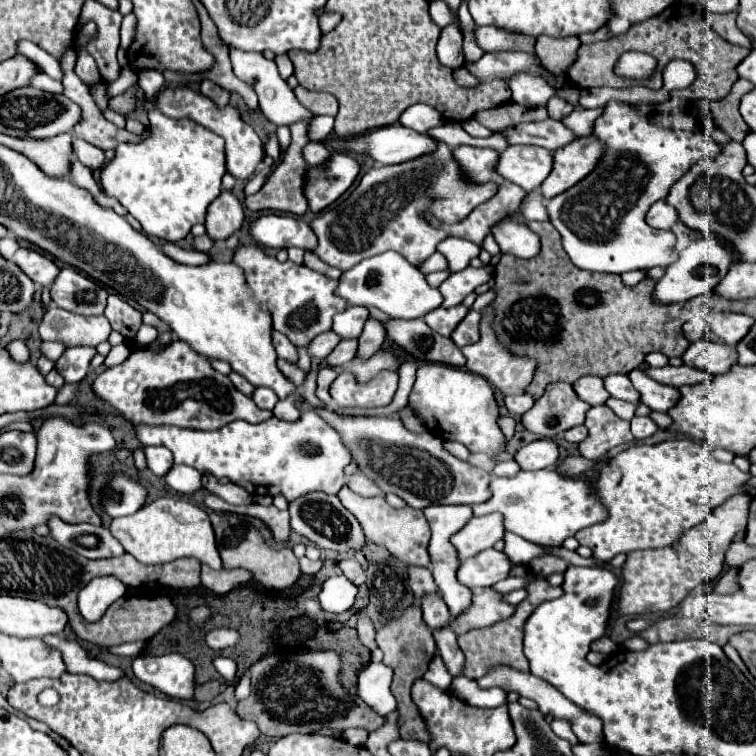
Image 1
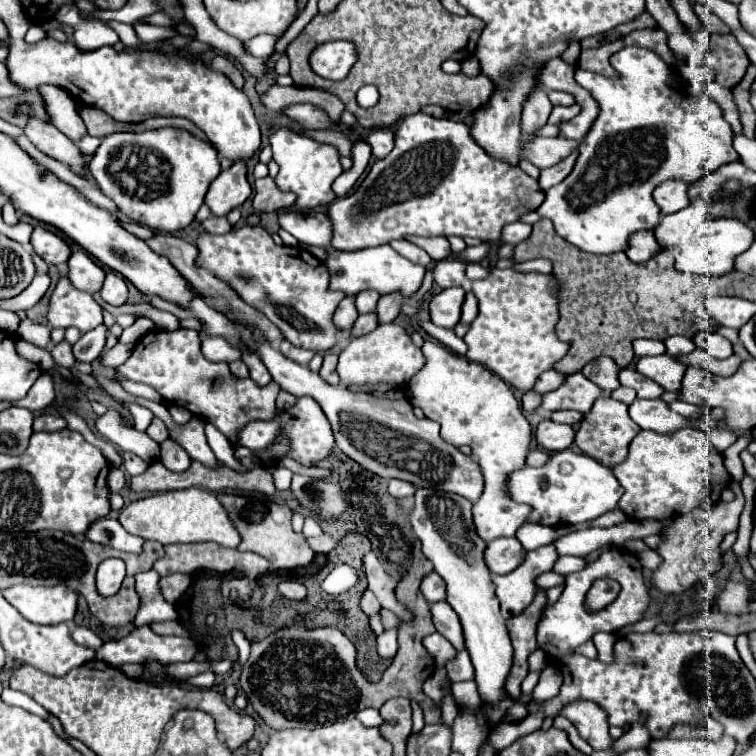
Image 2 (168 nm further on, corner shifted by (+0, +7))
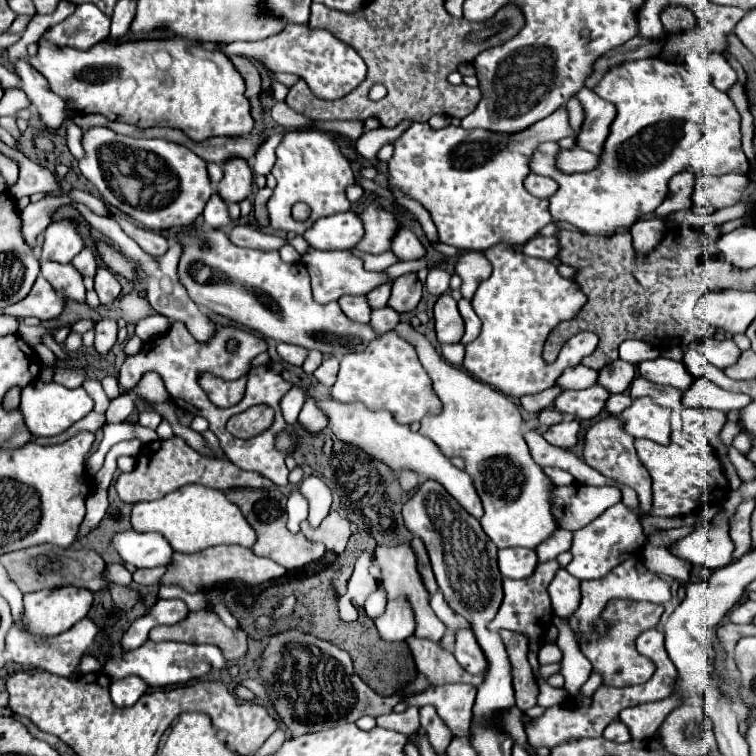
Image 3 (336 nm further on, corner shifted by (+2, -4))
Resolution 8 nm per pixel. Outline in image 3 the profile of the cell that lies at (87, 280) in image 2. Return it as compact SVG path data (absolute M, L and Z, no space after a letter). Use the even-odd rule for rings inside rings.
M85 247L75 259L73 259L73 267L81 273L81 277L95 277L97 273L97 259L95 259L95 249L93 247Z

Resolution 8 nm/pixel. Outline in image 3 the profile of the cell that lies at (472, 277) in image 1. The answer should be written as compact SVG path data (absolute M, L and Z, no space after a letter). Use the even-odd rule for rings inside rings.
M439 267L431 269L429 275L427 275L427 281L425 281L427 291L433 293L433 295L443 295L443 293L447 293L447 291L449 291L449 279L451 279L451 275L449 275L447 271L443 271L443 269L439 269Z

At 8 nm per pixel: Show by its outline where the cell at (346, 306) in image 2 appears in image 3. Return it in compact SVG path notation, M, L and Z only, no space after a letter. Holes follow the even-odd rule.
M345 295L339 299L339 305L343 309L343 313L355 321L355 323L369 323L369 317L371 317L371 309L367 305L367 299L365 295L357 295L357 297L351 297L351 295Z

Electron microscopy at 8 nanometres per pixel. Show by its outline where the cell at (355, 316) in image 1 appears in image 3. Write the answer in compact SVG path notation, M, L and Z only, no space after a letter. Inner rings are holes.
M391 285L373 289L373 291L367 295L369 307L371 307L371 309L381 309L381 307L385 307L385 305L387 305L387 299L389 299L389 293L391 293Z

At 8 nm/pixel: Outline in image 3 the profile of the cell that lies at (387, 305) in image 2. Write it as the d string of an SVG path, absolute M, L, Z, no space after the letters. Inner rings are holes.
M415 273L403 275L403 277L395 279L387 305L393 311L397 311L399 315L403 315L407 311L413 311L417 307L419 299L421 299L421 289L423 289L423 285L417 283L417 275Z

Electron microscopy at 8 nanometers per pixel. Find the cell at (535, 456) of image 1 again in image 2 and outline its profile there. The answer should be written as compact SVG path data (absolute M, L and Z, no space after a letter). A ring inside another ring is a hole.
M543 420L537 426L537 444L549 452L559 452L571 446L573 438L575 438L575 430L569 424L559 424L553 420Z

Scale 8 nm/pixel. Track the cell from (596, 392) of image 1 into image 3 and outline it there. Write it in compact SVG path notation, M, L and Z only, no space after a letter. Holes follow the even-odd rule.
M617 359L599 371L597 383L605 387L609 393L625 393L633 377L635 377L635 365Z

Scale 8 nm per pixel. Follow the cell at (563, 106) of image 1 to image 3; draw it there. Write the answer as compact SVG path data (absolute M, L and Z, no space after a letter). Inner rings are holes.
M575 97L569 99L569 103L565 103L563 109L569 113L569 123L571 123L571 127L573 127L575 131L579 131L581 123L583 123L583 111L581 111L581 105L577 103L577 99L575 99Z

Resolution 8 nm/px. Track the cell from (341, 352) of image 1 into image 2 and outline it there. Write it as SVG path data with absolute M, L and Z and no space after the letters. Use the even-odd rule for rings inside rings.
M371 312L371 314L361 314L361 316L357 318L357 322L353 324L351 332L353 332L353 336L357 338L357 336L363 336L363 334L367 334L367 332L373 332L377 326L379 326L379 318L375 316L375 312Z

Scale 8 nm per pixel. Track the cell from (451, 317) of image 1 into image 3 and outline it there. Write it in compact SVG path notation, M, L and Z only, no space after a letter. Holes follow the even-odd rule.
M443 293L435 303L435 329L439 343L459 343L463 337L463 319L449 293Z

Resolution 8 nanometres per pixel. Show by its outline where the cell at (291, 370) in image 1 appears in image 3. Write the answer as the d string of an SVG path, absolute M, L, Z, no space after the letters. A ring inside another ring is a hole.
M279 343L277 353L285 363L295 365L295 367L301 367L303 361L307 359L307 351L303 347L293 347L293 345L287 345L287 343Z

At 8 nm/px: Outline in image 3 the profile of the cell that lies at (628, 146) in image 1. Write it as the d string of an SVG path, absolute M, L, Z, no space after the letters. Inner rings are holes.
M659 57L621 63L611 69L593 89L595 95L615 105L617 115L610 127L597 169L573 175L561 175L553 167L553 155L559 151L557 143L541 143L531 159L529 169L533 173L549 175L559 183L559 191L549 197L549 211L555 221L565 221L577 227L585 235L613 237L619 231L633 227L643 215L651 215L667 193L667 183L673 175L689 171L693 175L727 175L727 173L749 173L749 161L741 149L739 113L731 99L717 91L711 83L709 73L691 71L687 65L663 61Z

